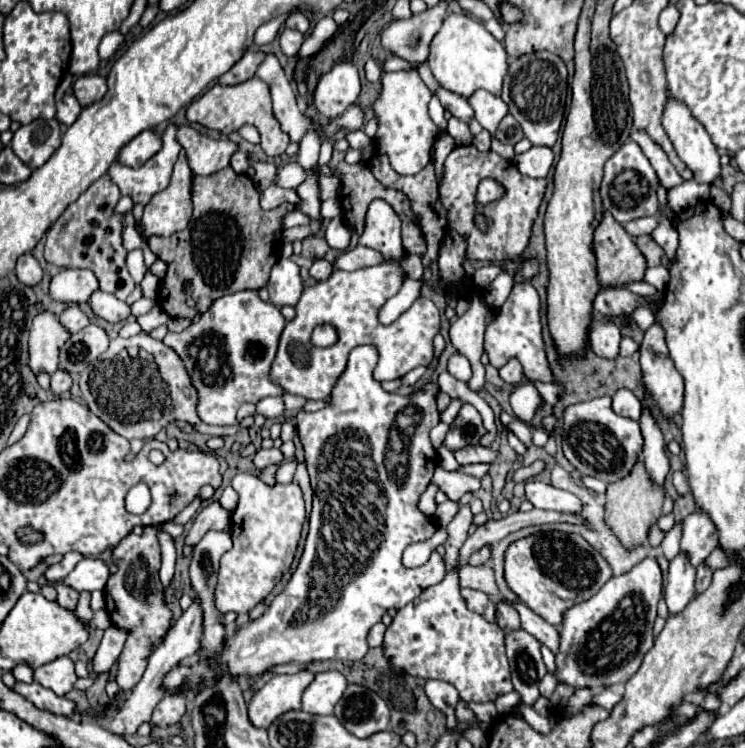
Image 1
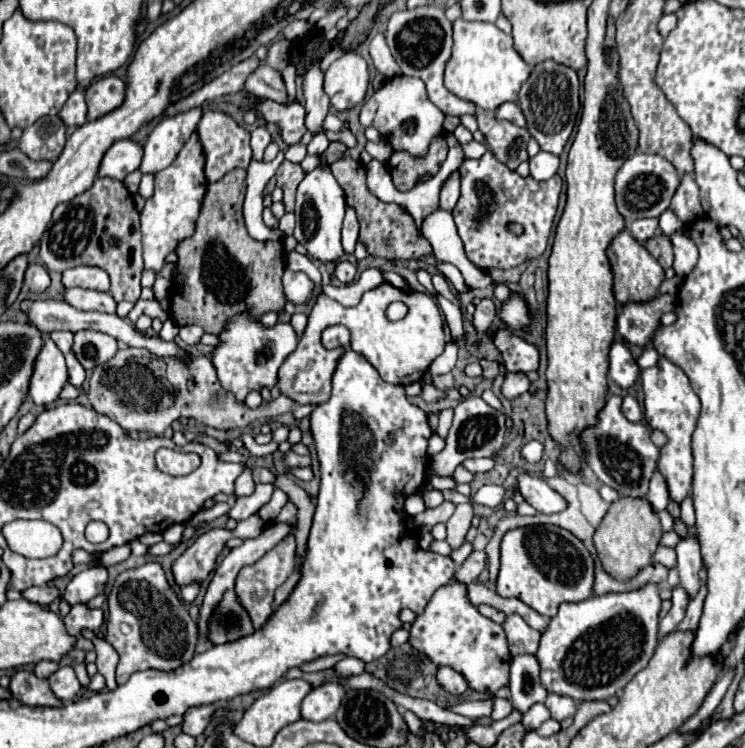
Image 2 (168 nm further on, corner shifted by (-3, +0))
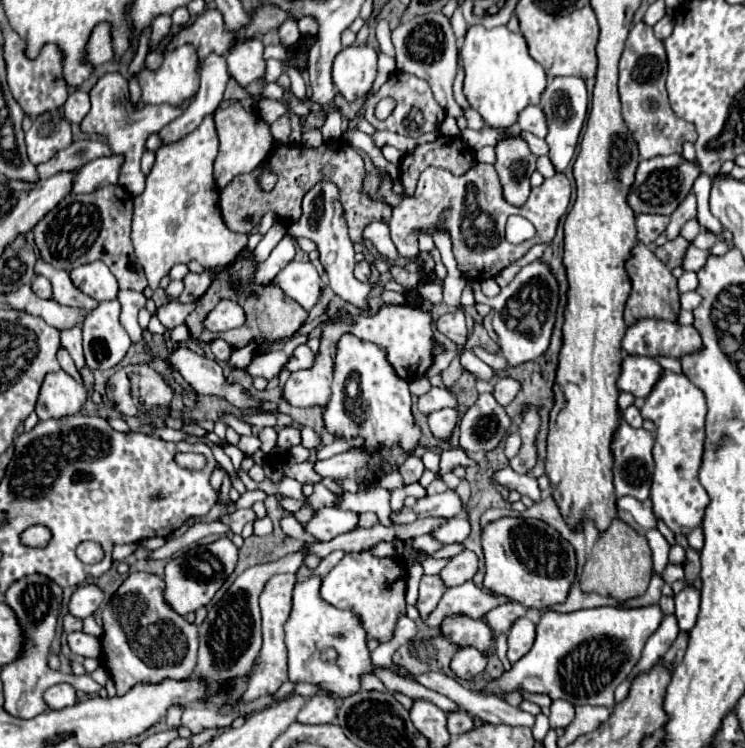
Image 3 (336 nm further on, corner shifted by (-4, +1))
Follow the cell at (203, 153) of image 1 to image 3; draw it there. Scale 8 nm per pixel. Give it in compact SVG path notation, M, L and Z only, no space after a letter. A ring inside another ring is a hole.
M235 103L233 107L227 107L227 109L217 109L215 123L217 123L217 135L219 135L221 145L219 145L219 155L215 159L215 173L213 175L215 175L217 187L223 189L225 185L231 183L231 179L235 175L249 173L255 167L259 167L269 157L269 153L275 145L275 139L271 135L269 125L261 119L259 111L257 109L247 111L241 103Z

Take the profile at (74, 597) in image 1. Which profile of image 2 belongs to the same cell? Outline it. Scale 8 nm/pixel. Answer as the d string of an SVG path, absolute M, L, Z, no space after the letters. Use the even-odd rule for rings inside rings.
M86 602L70 606L70 612L64 616L64 624L68 628L68 634L78 636L82 628L98 630L104 622L104 610L102 608L90 608Z

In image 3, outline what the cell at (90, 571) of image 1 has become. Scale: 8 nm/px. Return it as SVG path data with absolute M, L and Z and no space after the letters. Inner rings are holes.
M83 585L79 587L69 603L69 613L75 615L77 619L85 619L93 615L103 601L103 591L97 589L95 585Z

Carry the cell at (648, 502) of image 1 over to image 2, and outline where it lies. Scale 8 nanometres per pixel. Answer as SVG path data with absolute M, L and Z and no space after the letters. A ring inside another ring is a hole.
M618 498L610 504L610 510L602 518L600 526L594 534L594 544L598 550L598 556L602 560L602 566L608 574L616 576L618 580L632 578L640 568L648 566L652 562L652 554L658 548L662 536L660 518L650 506L646 498Z

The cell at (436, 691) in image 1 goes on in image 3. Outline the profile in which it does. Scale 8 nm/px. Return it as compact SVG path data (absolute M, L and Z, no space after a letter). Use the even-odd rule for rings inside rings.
M461 647L451 661L451 669L461 679L473 679L475 675L479 675L485 669L487 661L489 661L489 657L485 651L479 651L475 647Z

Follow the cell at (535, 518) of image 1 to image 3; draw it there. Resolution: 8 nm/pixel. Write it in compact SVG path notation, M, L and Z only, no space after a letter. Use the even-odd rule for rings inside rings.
M465 615L449 617L441 625L441 631L445 637L449 637L451 643L459 647L481 647L485 653L491 653L495 647L493 631L479 619L469 619Z

